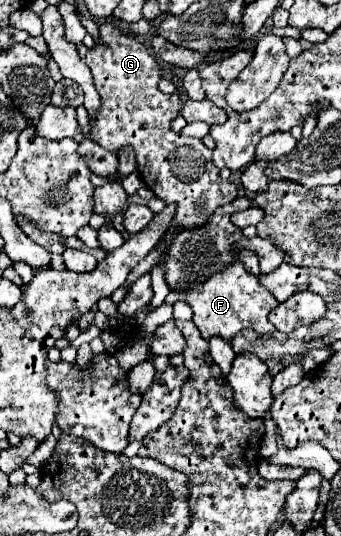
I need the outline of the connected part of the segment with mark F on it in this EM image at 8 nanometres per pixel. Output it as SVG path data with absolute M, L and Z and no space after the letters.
M240 260L212 274L210 280L192 284L186 292L186 302L192 306L194 312L192 322L198 326L202 338L206 340L212 336L220 336L228 342L244 328L252 328L254 332L266 336L276 330L274 324L268 320L268 314L278 306L278 302L274 300L274 296L270 296L270 292L266 292L266 288L258 284L256 276L250 276L250 272L242 268Z

